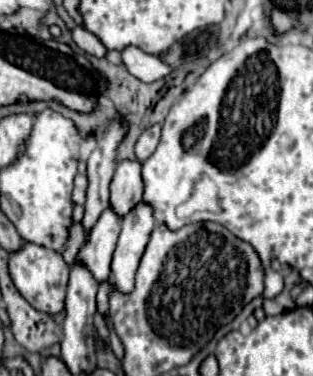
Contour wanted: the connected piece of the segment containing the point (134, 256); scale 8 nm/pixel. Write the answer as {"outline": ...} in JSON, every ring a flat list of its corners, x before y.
{"outline":[[139,201,139,205,135,205,135,209,127,213,127,217,123,217,119,243,111,263,113,275,109,277,109,283,123,293,129,293,133,289,133,277,153,227,155,217,151,213,151,205,143,205,143,201]]}

